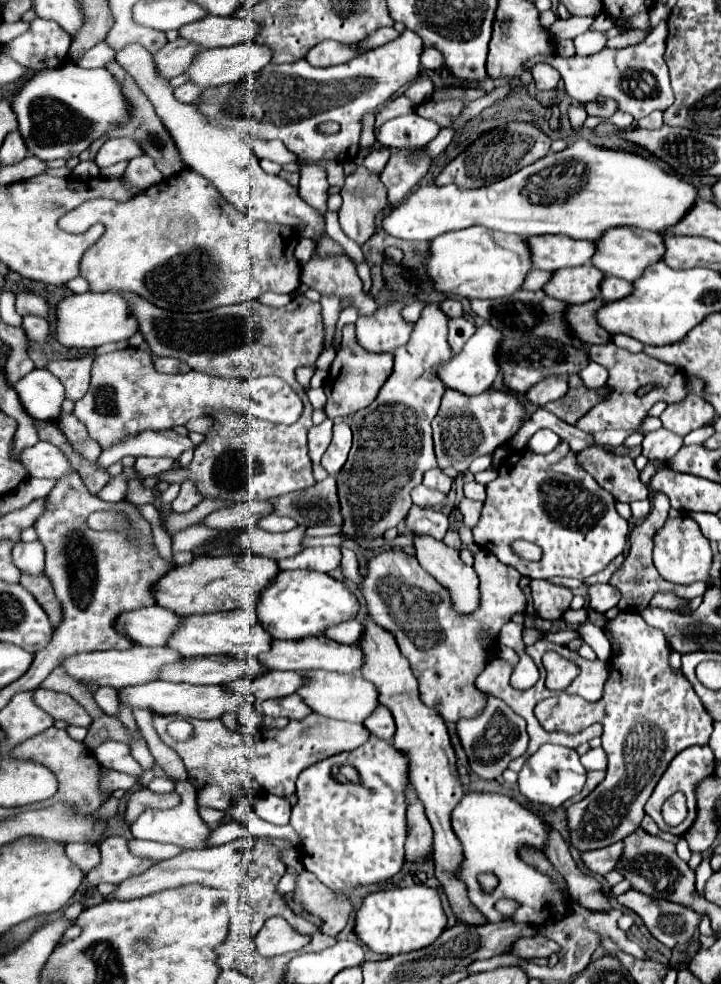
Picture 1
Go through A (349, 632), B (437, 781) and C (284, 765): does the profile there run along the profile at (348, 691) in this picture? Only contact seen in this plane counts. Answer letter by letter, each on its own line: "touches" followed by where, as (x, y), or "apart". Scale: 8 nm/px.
A: apart
B: touches (373, 683)
C: touches (337, 718)

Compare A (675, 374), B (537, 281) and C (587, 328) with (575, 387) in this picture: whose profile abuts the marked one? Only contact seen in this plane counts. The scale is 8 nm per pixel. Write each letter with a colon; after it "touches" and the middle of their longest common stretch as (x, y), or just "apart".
A: touches (593, 406)
B: apart
C: apart

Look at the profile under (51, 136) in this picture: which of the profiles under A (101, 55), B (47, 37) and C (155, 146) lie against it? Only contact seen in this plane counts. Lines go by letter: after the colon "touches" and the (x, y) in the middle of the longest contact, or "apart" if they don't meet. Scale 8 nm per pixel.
A: touches (88, 68)
B: touches (49, 68)
C: touches (123, 93)

